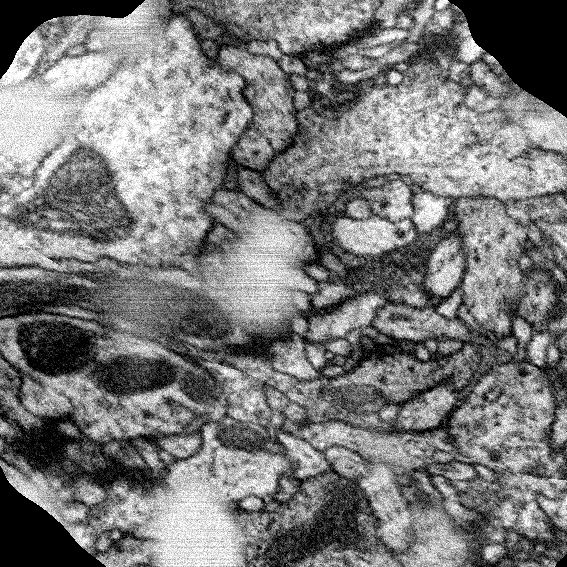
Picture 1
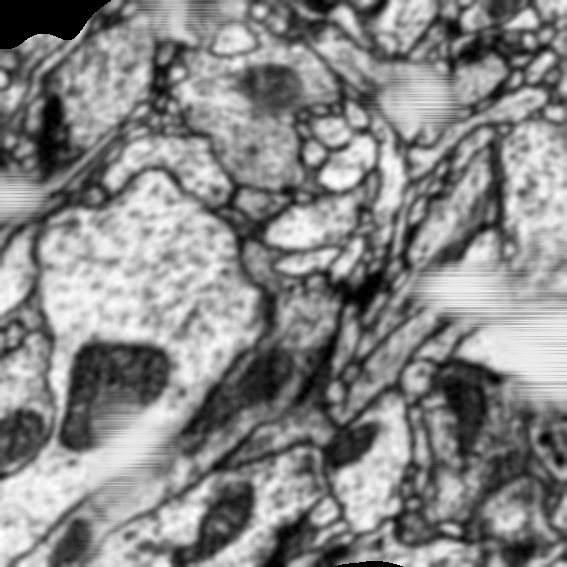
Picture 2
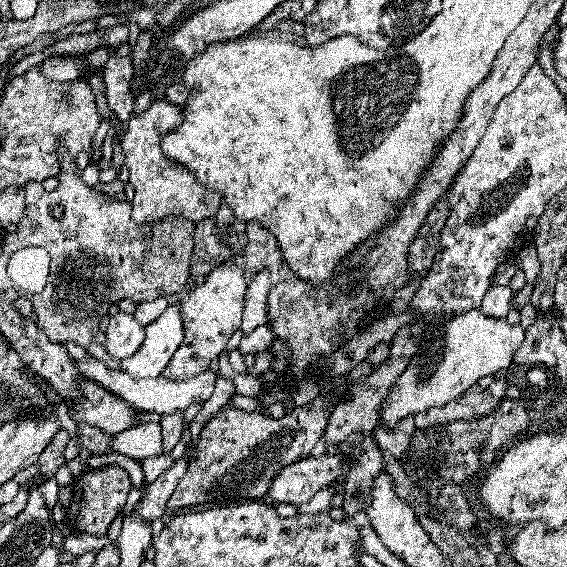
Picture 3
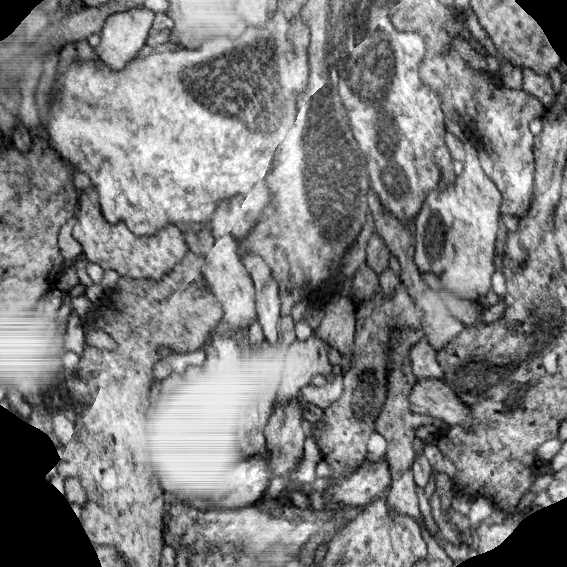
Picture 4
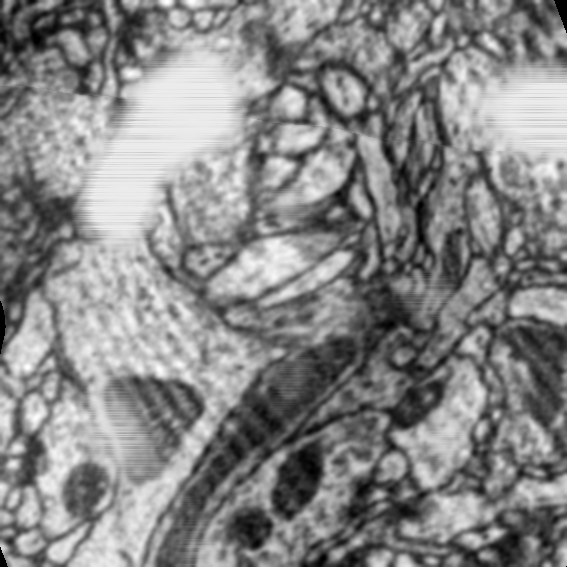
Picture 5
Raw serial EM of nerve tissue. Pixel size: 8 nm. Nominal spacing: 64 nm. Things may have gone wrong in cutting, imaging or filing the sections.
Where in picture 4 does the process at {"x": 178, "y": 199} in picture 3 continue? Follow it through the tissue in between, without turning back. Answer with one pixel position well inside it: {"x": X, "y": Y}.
{"x": 113, "y": 248}

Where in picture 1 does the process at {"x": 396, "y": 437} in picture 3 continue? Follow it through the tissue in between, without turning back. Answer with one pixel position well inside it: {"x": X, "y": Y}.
{"x": 310, "y": 462}

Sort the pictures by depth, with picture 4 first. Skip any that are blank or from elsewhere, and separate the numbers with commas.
4, 1, 5, 2, 3

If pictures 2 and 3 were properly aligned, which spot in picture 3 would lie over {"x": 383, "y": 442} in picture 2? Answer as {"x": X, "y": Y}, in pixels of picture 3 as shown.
{"x": 440, "y": 374}

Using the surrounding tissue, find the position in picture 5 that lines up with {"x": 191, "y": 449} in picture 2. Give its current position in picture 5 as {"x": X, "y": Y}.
{"x": 245, "y": 447}

